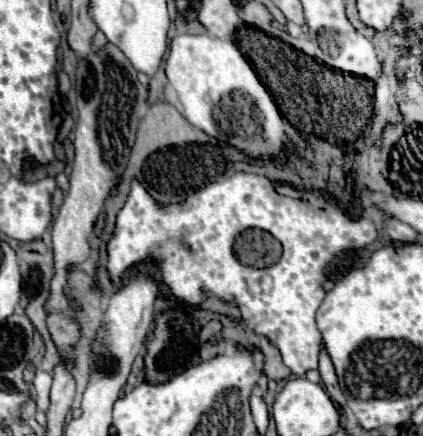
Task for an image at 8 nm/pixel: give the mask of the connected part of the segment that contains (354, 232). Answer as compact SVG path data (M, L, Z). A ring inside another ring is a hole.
M234 173L232 177L224 179L224 181L216 181L216 183L210 183L206 185L204 189L192 193L190 197L186 197L182 203L168 203L168 205L160 205L142 185L140 181L132 179L130 183L130 193L128 193L128 199L124 203L124 207L118 211L116 215L116 225L114 225L114 233L112 233L112 239L108 241L106 249L108 249L108 277L114 281L114 283L120 283L120 279L124 277L126 269L134 267L134 265L140 265L142 261L152 261L154 265L158 265L160 273L162 273L162 285L164 289L168 291L168 297L172 299L178 299L178 301L184 301L188 305L202 305L206 295L214 295L216 299L220 301L226 301L226 303L232 303L240 309L242 313L242 319L244 323L258 335L264 335L272 341L274 347L278 347L280 355L282 355L282 361L284 365L292 371L292 375L296 377L302 377L308 369L316 369L318 367L318 355L320 355L320 347L322 347L322 337L318 335L318 327L316 327L316 311L320 307L320 303L324 301L324 289L322 289L322 283L324 283L324 267L336 257L340 255L342 251L346 249L362 249L366 247L368 243L372 243L376 239L376 227L374 223L370 221L354 221L350 217L346 217L338 205L328 205L328 201L320 195L320 193L314 193L314 191L300 191L298 197L294 197L294 191L286 191L286 185L280 185L280 183L272 183L268 177L264 175L254 175L254 173ZM272 237L276 239L278 243L278 251L272 251Z

